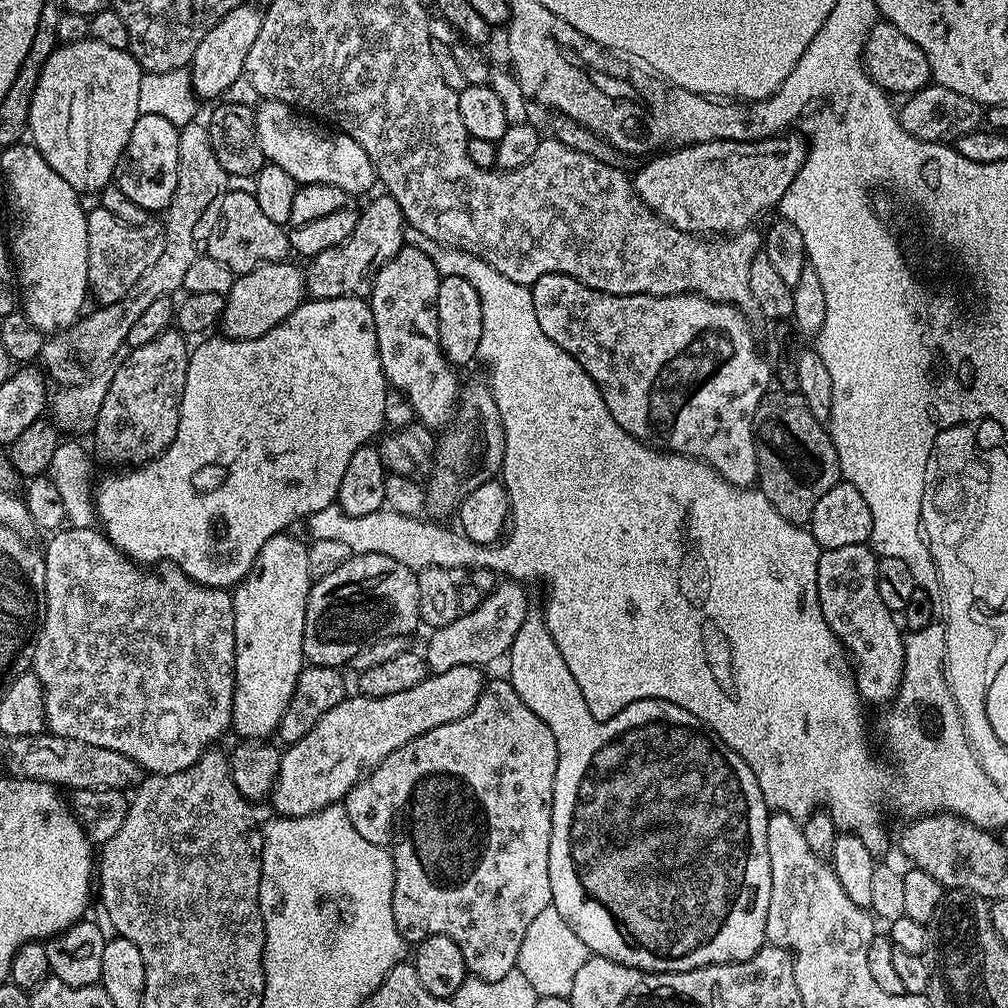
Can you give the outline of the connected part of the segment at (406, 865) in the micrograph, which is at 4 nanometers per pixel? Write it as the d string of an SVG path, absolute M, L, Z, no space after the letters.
M501 678L501 680L489 679L487 683L485 683L482 694L478 698L474 710L470 710L470 714L466 714L454 722L446 722L446 726L438 726L434 730L430 730L426 734L422 734L418 738L406 742L406 746L394 750L394 754L390 754L377 768L373 768L371 772L365 775L364 779L360 780L352 787L350 794L344 797L342 803L344 809L348 812L348 817L354 826L354 830L358 834L362 834L362 838L366 838L366 842L374 842L378 846L382 846L392 856L392 861L394 862L394 894L392 895L394 922L398 926L400 933L404 935L405 940L409 942L419 942L426 939L428 936L454 938L454 942L458 942L458 950L462 950L462 958L466 958L466 966L468 967L469 973L483 980L489 980L490 982L498 982L498 978L502 978L506 974L517 971L518 954L522 946L522 938L526 938L526 930L530 930L530 922L534 922L534 918L538 918L538 914L542 914L542 910L552 907L552 891L550 890L550 834L552 833L554 774L557 770L558 746L554 742L554 734L550 734L550 726L546 726L546 722L542 722L542 718L538 718L538 714L534 714L534 710L530 710L530 706L526 706L526 702L522 702L522 698L518 698L518 694L514 690L511 680Z

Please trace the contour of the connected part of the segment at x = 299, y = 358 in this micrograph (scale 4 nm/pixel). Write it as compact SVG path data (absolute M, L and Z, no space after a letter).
M343 296L342 298L330 298L329 300L305 299L304 303L298 306L298 310L294 310L294 314L290 314L288 320L284 320L278 326L274 326L274 330L270 330L266 334L262 334L258 338L250 338L249 340L230 340L227 338L219 338L220 340L208 340L212 338L204 338L199 341L200 345L191 349L188 357L188 365L186 366L186 386L182 394L182 402L180 403L180 421L178 422L178 434L174 438L174 442L170 442L170 446L163 452L161 456L155 456L153 460L149 460L147 464L129 467L121 476L104 476L94 488L94 507L96 510L96 519L99 527L102 529L108 541L118 549L119 552L129 556L131 560L136 561L141 566L160 566L167 562L169 565L175 566L184 572L191 580L198 582L207 588L222 588L225 590L235 589L236 585L243 580L245 574L252 568L252 564L258 558L258 554L262 550L262 546L266 546L266 542L270 542L270 538L287 533L291 524L298 525L307 520L308 516L325 510L326 507L336 503L336 495L338 494L338 486L342 486L342 478L346 475L346 466L350 462L354 450L358 450L363 444L375 441L375 436L379 434L380 428L385 427L384 415L386 414L386 394L390 391L390 385L384 379L384 371L382 370L382 362L380 361L380 351L378 350L378 334L374 330L374 314L372 313L372 305L367 299L358 296Z

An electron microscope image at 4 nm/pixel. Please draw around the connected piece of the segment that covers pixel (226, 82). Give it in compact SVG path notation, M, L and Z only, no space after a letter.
M241 2L230 14L223 16L213 28L198 42L198 50L194 50L190 71L192 89L201 101L223 97L228 86L244 75L246 54L250 54L250 46L254 46L254 38L258 38L258 30L262 30L264 12L255 3Z

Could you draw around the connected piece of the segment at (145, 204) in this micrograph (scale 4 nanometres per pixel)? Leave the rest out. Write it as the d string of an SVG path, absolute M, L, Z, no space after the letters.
M142 114L134 122L130 142L126 142L126 150L122 150L116 163L114 183L149 214L163 213L174 198L178 186L179 136L180 128L162 118L162 114Z

